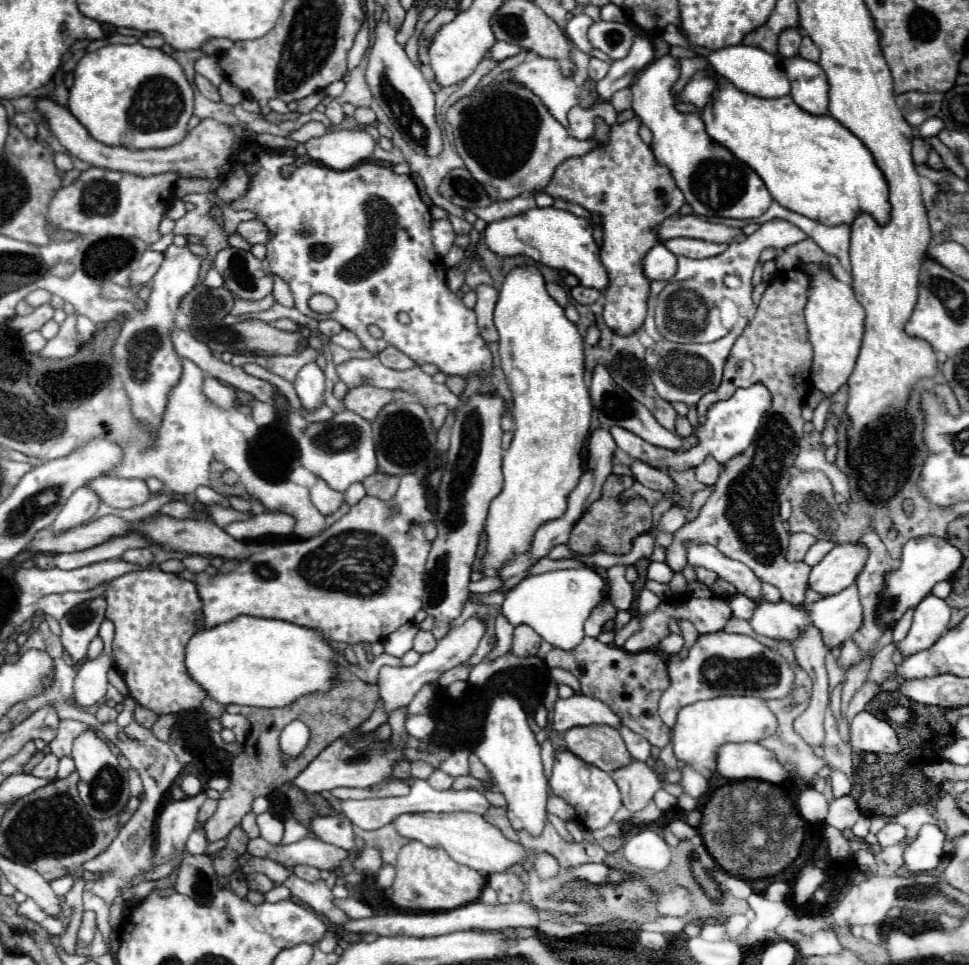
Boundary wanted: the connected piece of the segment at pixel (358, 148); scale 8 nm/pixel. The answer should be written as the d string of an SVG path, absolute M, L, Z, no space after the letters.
M363 128L331 130L321 138L311 138L303 144L311 160L333 170L347 170L367 160L377 142Z

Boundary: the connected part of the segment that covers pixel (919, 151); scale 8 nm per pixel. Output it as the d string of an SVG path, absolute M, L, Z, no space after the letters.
M913 138L913 160L915 160L915 164L925 164L927 162L927 154L929 154L929 150L931 150L931 146L925 142L925 140L921 140L921 138Z

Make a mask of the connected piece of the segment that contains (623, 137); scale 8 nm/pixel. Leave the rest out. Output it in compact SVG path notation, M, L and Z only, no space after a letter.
M631 118L623 124L615 124L611 128L611 140L609 144L597 146L589 154L581 158L567 158L555 168L553 178L549 184L543 188L545 194L551 194L553 198L563 198L569 202L575 202L583 206L589 212L599 212L603 216L603 248L601 248L601 262L609 274L609 284L603 290L605 296L605 308L603 308L603 318L605 324L617 332L619 336L629 336L637 332L647 314L647 296L649 296L649 280L643 274L643 254L651 250L651 246L659 244L655 238L653 228L663 222L663 218L671 218L679 212L679 208L685 204L683 192L675 186L675 180L671 178L669 170L665 166L659 166L651 154L651 148L639 138L639 118Z

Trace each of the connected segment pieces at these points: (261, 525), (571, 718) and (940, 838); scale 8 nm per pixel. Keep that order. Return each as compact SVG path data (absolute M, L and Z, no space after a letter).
M261 512L245 522L231 522L225 526L225 532L229 536L233 536L235 540L247 542L247 540L255 540L267 534L275 534L275 536L285 536L291 534L295 522L291 522L291 518L287 518L287 514L279 514L279 512Z
M575 694L567 700L557 698L553 710L553 730L563 734L573 726L589 724L609 724L615 728L621 726L617 714L613 714L609 706L603 706L603 702L595 702L595 698L583 694Z
M925 824L905 852L905 866L911 872L927 872L937 868L943 856L943 844L945 834L941 832L941 828L935 824Z

